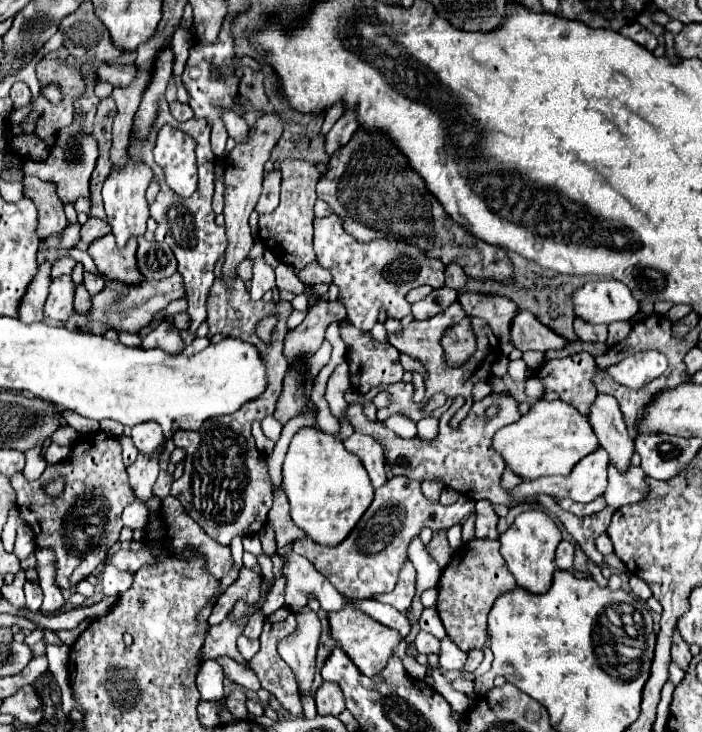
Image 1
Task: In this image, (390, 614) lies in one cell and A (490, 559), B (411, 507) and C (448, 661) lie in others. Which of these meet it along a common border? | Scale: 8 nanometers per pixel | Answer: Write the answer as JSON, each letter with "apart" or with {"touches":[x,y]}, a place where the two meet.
{"A":"apart","B":{"touches":[362,599]},"C":"apart"}

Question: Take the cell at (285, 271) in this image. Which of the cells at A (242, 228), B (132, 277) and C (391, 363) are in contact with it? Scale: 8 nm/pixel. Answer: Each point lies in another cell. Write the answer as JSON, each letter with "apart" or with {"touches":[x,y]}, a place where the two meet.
{"A":"apart","B":"apart","C":"apart"}

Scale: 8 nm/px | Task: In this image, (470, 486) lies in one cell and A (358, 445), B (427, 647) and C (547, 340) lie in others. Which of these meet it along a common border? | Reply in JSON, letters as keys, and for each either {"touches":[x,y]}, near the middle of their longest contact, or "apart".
{"A":{"touches":[376,440]},"B":"apart","C":"apart"}

